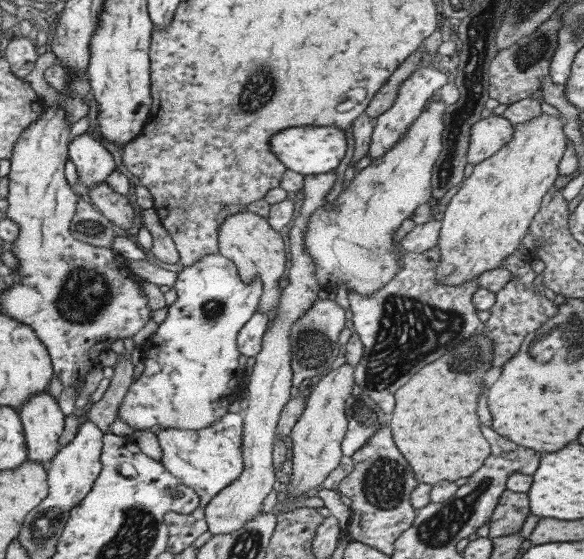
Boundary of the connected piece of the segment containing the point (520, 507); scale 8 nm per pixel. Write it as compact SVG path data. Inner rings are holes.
M505 489L489 522L489 539L519 533L530 515L528 493Z

